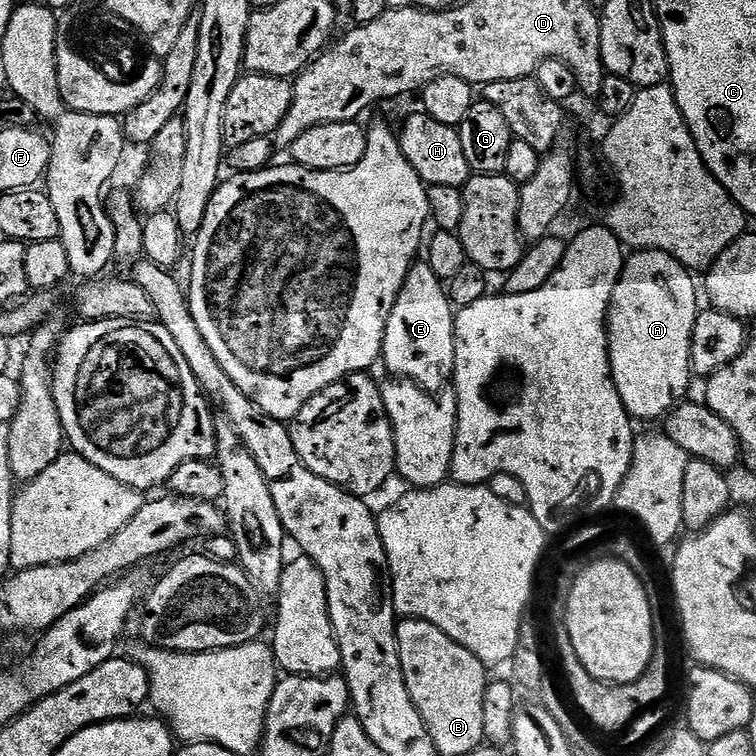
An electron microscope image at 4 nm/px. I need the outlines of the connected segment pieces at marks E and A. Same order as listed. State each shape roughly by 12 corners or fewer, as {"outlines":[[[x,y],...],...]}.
{"outlines":[[[416,262],[390,310],[382,364],[436,394],[453,379],[454,305]],[[625,259],[608,307],[614,386],[663,421],[694,381],[693,273]]]}

